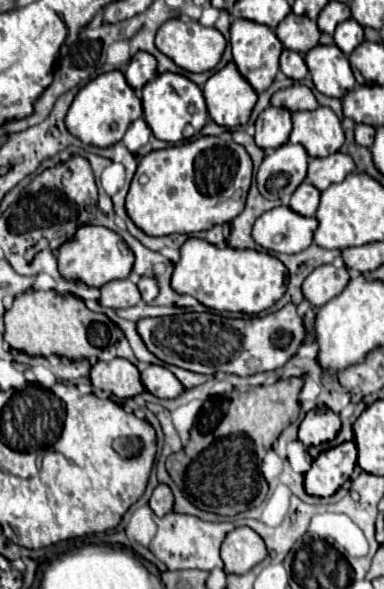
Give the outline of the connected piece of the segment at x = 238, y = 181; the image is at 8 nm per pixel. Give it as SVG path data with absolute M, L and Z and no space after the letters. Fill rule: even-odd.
M230 132L222 136L200 136L192 142L184 142L164 150L154 150L142 158L126 196L126 212L130 220L148 236L168 236L174 232L194 234L200 230L210 230L216 224L226 224L234 220L244 208L250 182L252 182L252 160L240 144L232 142ZM142 174L148 176L146 184L138 182Z

